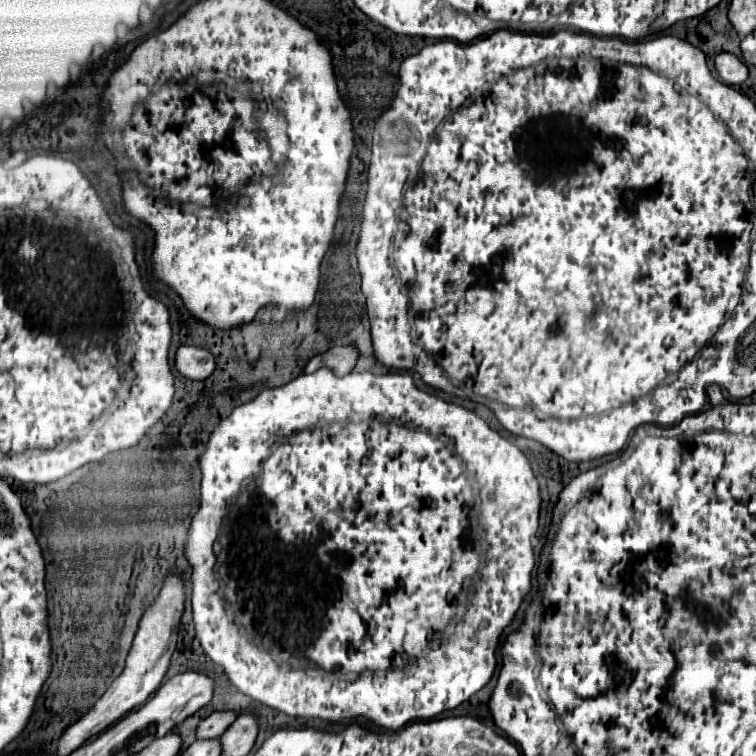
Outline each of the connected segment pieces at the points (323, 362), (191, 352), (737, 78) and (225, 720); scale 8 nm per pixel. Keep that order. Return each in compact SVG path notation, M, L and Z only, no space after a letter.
M332 347L326 353L314 355L302 373L316 371L320 367L332 367L338 375L348 375L358 361L358 349L356 347Z
M178 347L174 365L180 375L192 381L204 381L216 367L214 355L200 347Z
M720 53L716 57L716 69L720 79L728 85L740 85L748 79L748 65L732 53Z
M216 711L216 713L212 713L210 717L206 717L198 725L198 739L220 737L232 725L232 721L236 721L236 717L238 717L236 711Z

